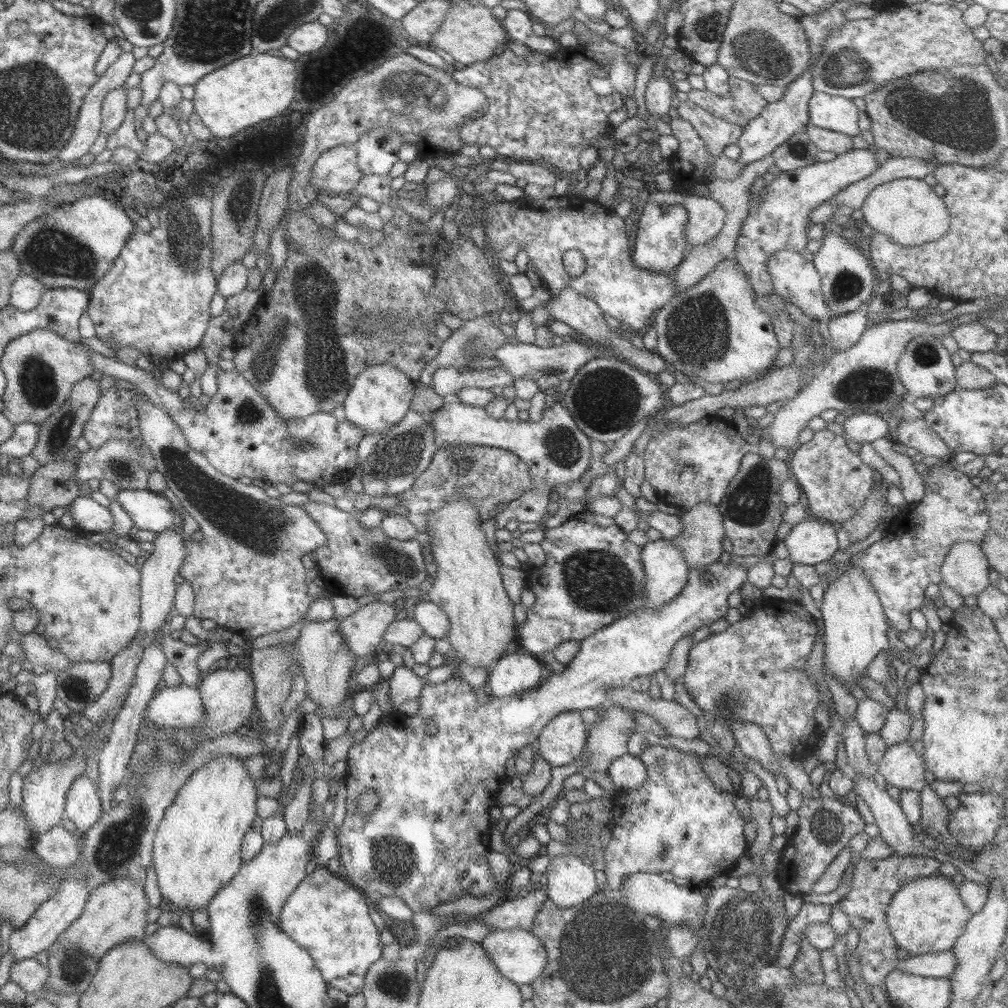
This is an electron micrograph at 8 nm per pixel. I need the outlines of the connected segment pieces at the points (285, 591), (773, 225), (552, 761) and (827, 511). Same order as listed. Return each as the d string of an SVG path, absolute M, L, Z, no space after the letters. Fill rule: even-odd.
M129 389L129 392L133 392L133 406L135 406L135 412L137 412L137 422L139 430L139 438L141 442L147 446L151 458L155 460L155 470L160 472L165 477L167 483L167 489L169 489L181 505L181 508L187 513L199 527L201 532L201 540L199 542L192 541L189 537L185 537L183 540L184 556L182 564L179 566L178 575L183 578L185 582L191 584L191 588L194 594L194 605L192 610L192 616L198 620L211 620L216 626L222 627L233 634L239 635L241 639L255 639L265 634L283 632L289 629L293 624L301 621L307 613L307 606L311 602L309 595L307 595L307 589L305 584L305 568L301 564L301 557L308 555L317 548L324 545L323 534L319 531L319 528L305 515L305 512L297 505L287 505L278 502L277 499L268 498L264 494L264 490L254 485L248 485L232 480L230 477L225 477L219 474L211 465L207 462L207 459L201 455L201 453L191 450L185 445L185 439L177 425L171 421L169 415L161 411L161 409L152 405L145 395L141 393L135 393L133 389Z
M853 150L835 156L829 162L815 162L795 170L781 172L764 186L758 194L749 196L747 216L739 228L739 236L735 240L734 258L739 268L746 274L748 286L757 297L772 294L772 285L767 272L767 257L785 249L800 253L805 248L807 227L811 220L807 215L811 209L830 199L849 184L869 176L878 167L876 152L869 150Z
M578 711L560 712L539 731L533 744L551 767L566 766L583 751L587 729Z
M833 427L814 430L811 439L791 450L787 460L808 517L835 528L856 514L878 479L876 470L847 448L845 438Z

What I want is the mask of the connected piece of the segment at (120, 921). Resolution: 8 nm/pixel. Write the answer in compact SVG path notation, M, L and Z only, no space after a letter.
M115 877L109 879L99 887L88 892L87 900L79 916L67 926L57 940L59 947L79 947L83 953L98 960L110 948L125 941L139 940L145 937L143 934L147 921L145 912L149 905L145 899L142 885L127 879L127 877Z

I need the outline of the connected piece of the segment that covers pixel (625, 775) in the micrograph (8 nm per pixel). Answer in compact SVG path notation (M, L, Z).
M627 752L615 758L601 774L609 777L614 788L627 788L627 790L639 788L647 777L645 766L638 763L637 756Z

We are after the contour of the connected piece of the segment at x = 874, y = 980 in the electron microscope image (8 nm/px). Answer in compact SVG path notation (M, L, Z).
M895 854L883 859L859 858L851 873L849 891L839 902L843 914L847 914L849 925L857 930L858 941L854 948L859 970L859 977L865 985L884 987L885 976L895 969L898 957L896 944L886 925L885 908L888 900L899 889L899 885L911 879L929 875L940 876L938 860L933 857L900 857Z

